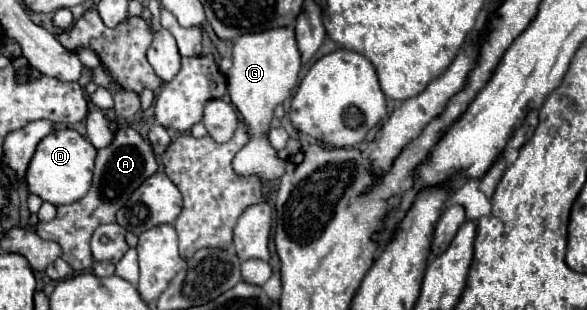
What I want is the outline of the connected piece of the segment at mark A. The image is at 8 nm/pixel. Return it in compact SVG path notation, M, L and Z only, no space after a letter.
M119 128L115 132L113 142L107 148L101 148L97 152L95 160L95 172L93 172L93 184L89 192L65 206L57 206L57 216L51 222L39 222L37 234L45 240L53 240L63 248L63 260L75 268L77 272L83 272L83 268L89 268L97 276L111 276L115 272L115 266L111 262L93 262L91 250L89 250L89 240L91 234L99 224L115 222L117 210L127 202L127 198L133 194L135 188L139 188L149 176L157 172L159 164L153 154L153 146L141 138L141 134L133 128Z

